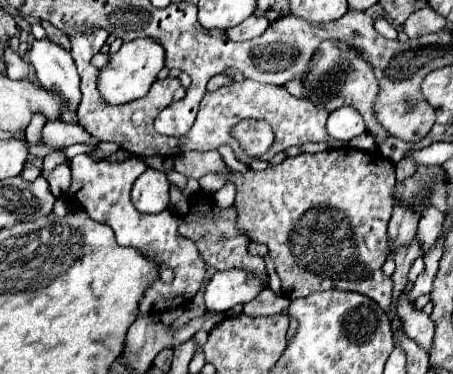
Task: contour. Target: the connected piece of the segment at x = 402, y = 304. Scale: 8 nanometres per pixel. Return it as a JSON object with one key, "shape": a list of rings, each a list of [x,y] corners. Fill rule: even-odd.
{"shape":[[[402,291],[402,297],[398,297],[396,313],[402,321],[406,335],[416,343],[420,343],[426,351],[430,351],[432,337],[434,337],[434,321],[430,321],[428,313],[414,309],[414,303],[408,299],[408,291]]]}

